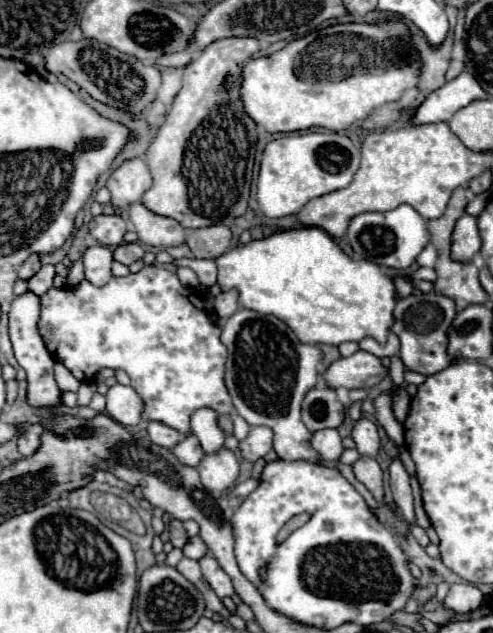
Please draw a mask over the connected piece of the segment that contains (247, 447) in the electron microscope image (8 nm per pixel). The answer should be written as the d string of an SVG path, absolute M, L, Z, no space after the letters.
M267 426L251 428L249 436L241 440L243 460L249 460L249 462L263 458L271 448L273 448L273 430L269 430Z

